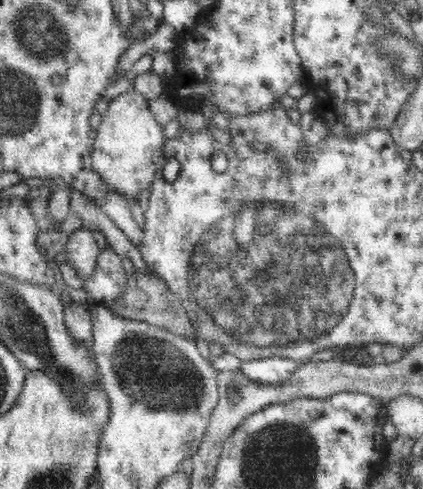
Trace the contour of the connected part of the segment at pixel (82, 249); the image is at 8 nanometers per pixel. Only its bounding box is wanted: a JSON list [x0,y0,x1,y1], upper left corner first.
[65,226,101,281]

